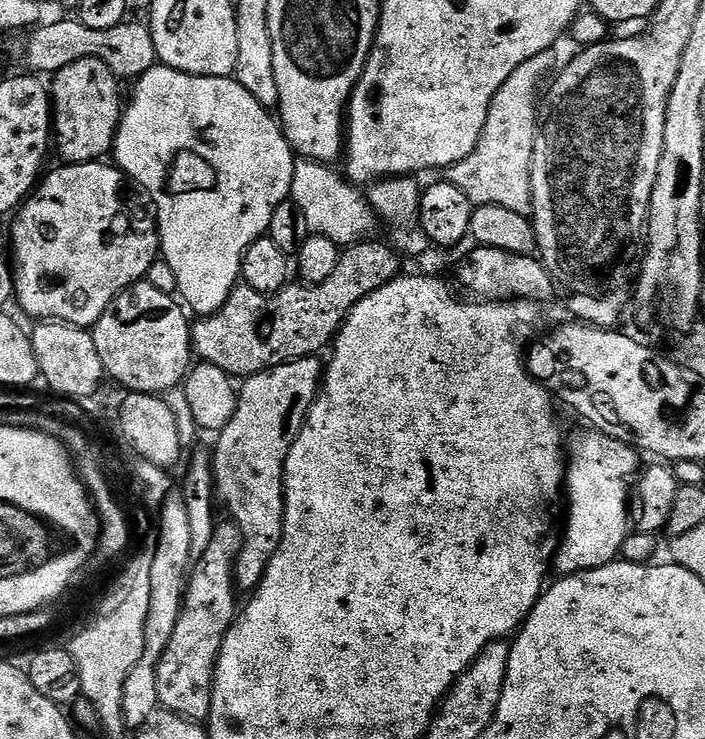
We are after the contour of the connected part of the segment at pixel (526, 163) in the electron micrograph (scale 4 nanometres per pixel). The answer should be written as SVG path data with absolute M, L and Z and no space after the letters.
M550 47L536 54L514 70L510 78L499 88L487 114L478 146L462 162L447 169L446 178L474 206L506 206L514 214L531 217L532 214L532 158L538 131L536 96L544 74L559 65L558 48Z

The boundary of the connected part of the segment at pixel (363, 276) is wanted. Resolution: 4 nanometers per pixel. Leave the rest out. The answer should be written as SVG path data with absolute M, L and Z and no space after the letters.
M369 238L345 247L338 267L326 282L289 282L273 296L264 296L243 282L237 284L213 316L201 316L192 324L193 353L203 363L218 366L218 370L233 378L247 378L274 366L316 356L324 347L325 351L354 306L401 275L401 257L396 248L374 241Z

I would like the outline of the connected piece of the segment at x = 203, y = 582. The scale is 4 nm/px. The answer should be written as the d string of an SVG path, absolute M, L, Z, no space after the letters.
M224 522L217 523L216 529L214 530L214 538L210 538L210 546L206 546L206 554L202 554L202 558L195 561L194 567L191 569L190 575L187 577L187 587L180 610L180 617L178 618L177 625L174 629L174 634L171 635L170 644L167 646L166 652L162 654L161 661L158 662L157 666L159 707L163 709L165 713L172 713L195 722L204 722L208 719L208 715L210 714L210 702L212 701L212 691L214 690L214 674L216 673L216 663L218 662L221 652L225 651L228 631L238 615L238 604L236 608L236 592L238 593L238 585L236 583L235 577L236 559L240 557L240 552L243 548L244 539L240 533L240 527L231 522L225 522L225 524Z

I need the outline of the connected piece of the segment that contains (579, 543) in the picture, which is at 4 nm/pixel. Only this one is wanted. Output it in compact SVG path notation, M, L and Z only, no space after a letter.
M588 430L573 444L571 441L566 452L568 525L554 557L555 571L557 568L561 577L606 566L623 553L620 551L630 531L629 503L642 468L639 458L631 443L603 436L595 430Z

